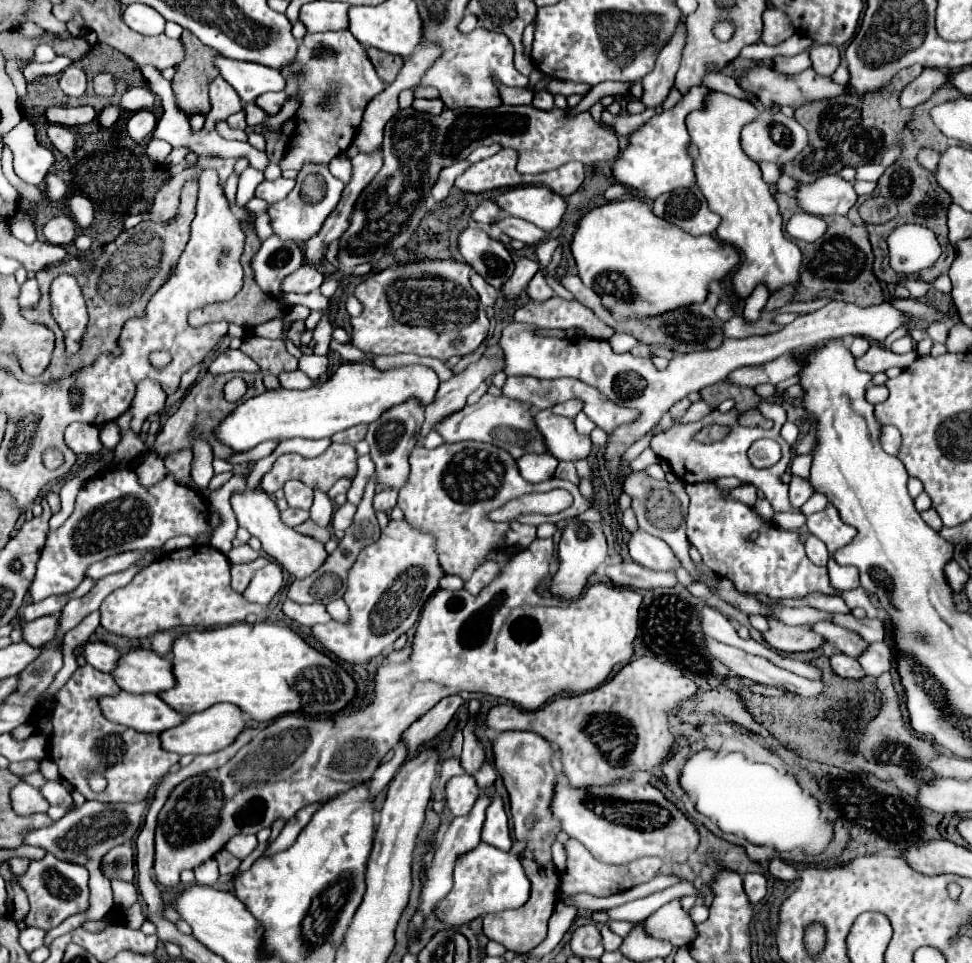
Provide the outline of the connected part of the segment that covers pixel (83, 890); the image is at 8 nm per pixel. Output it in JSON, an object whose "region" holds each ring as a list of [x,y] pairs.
{"region":[[[47,853],[41,861],[31,861],[27,873],[19,879],[19,883],[27,891],[31,903],[31,911],[25,919],[27,927],[39,927],[43,931],[49,931],[61,921],[65,921],[69,915],[75,915],[87,909],[89,905],[89,887],[85,887],[85,867],[57,859],[53,853]]]}

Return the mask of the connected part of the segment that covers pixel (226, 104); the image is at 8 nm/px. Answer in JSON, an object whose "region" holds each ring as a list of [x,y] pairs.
{"region":[[[217,77],[209,85],[209,99],[211,99],[211,111],[207,113],[207,123],[205,123],[207,131],[211,127],[215,127],[215,121],[227,119],[229,115],[241,111],[241,107],[243,107],[235,89],[227,81],[223,81],[221,77]]]}

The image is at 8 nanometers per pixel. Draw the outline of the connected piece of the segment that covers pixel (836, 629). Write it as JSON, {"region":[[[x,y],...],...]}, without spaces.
{"region":[[[823,619],[815,625],[815,631],[819,631],[829,643],[835,643],[839,647],[839,651],[851,655],[851,657],[859,657],[869,645],[867,641],[863,641],[855,631],[849,631],[829,619]]]}

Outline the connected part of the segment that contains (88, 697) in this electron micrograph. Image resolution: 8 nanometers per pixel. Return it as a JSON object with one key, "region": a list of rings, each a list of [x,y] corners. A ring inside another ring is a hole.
{"region":[[[85,663],[79,667],[71,679],[59,689],[55,697],[55,707],[53,707],[53,733],[49,737],[49,757],[51,761],[59,767],[59,775],[69,781],[85,799],[95,799],[101,803],[139,803],[147,799],[147,793],[151,787],[165,775],[169,769],[179,761],[177,753],[169,753],[161,749],[161,739],[155,733],[139,733],[123,725],[115,725],[107,721],[99,709],[99,697],[105,695],[117,695],[121,689],[115,683],[113,675],[97,671],[93,665]],[[93,771],[99,771],[107,779],[107,787],[103,793],[93,793],[87,785],[87,775]]]}

